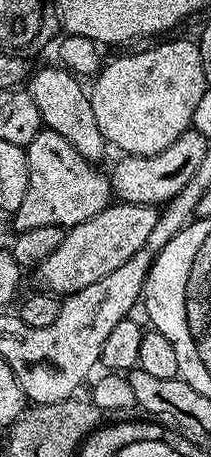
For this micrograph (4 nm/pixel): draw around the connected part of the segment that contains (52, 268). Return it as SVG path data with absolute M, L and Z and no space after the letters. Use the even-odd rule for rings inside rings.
M110 203L94 219L86 219L86 223L78 223L67 230L58 246L58 251L50 255L38 267L40 281L45 290L57 295L67 295L82 291L82 287L90 287L90 283L98 283L98 279L106 279L110 271L118 271L130 255L147 246L150 231L158 223L161 210L155 205L142 203Z

